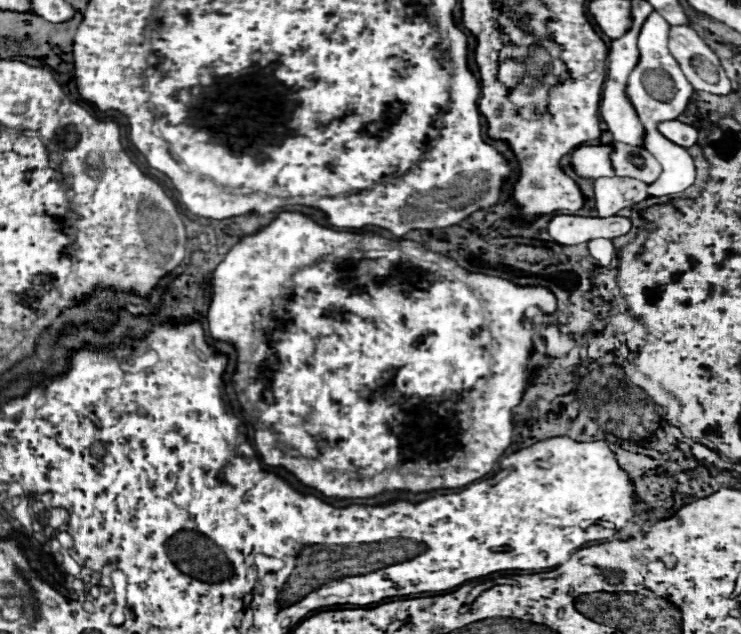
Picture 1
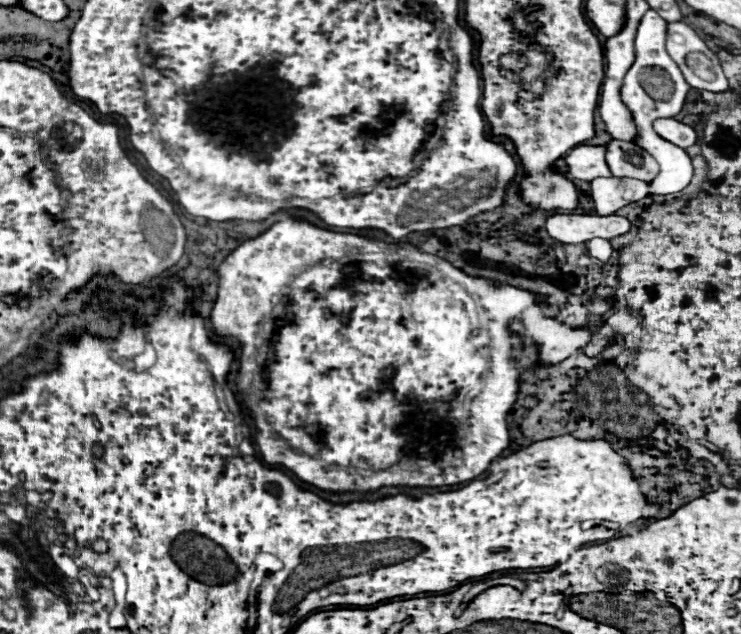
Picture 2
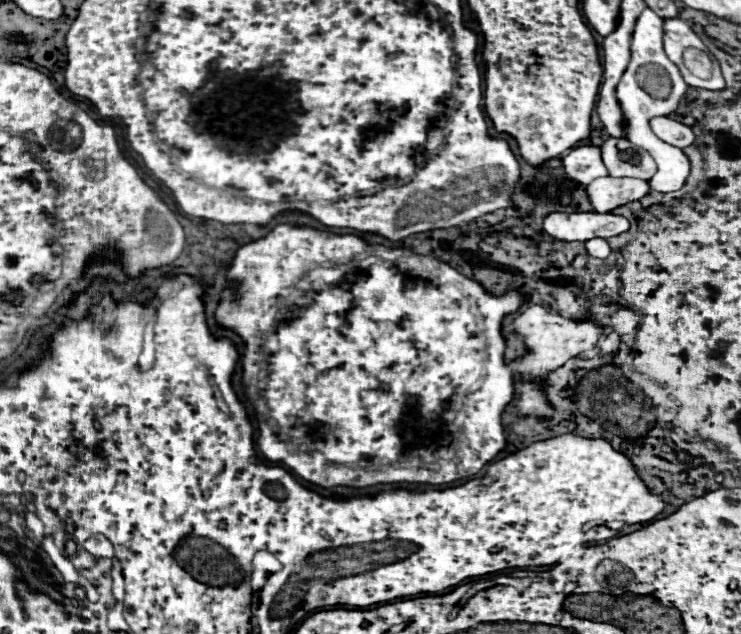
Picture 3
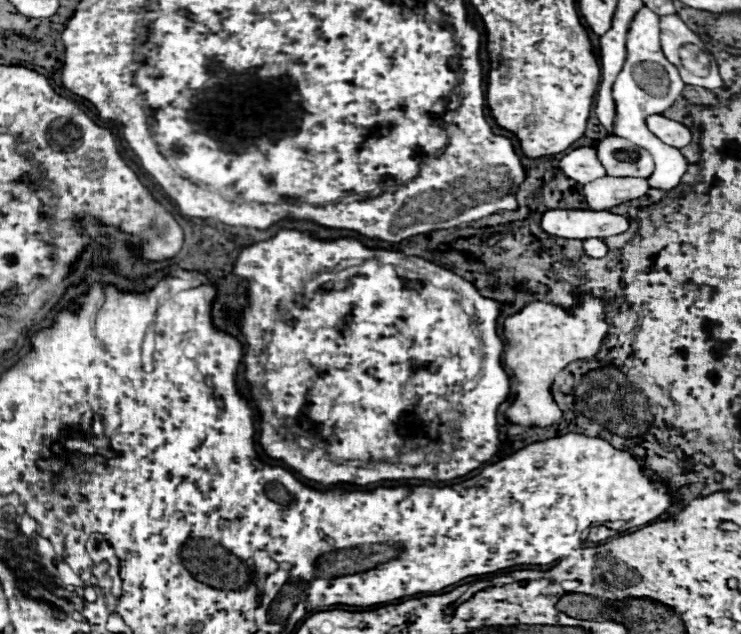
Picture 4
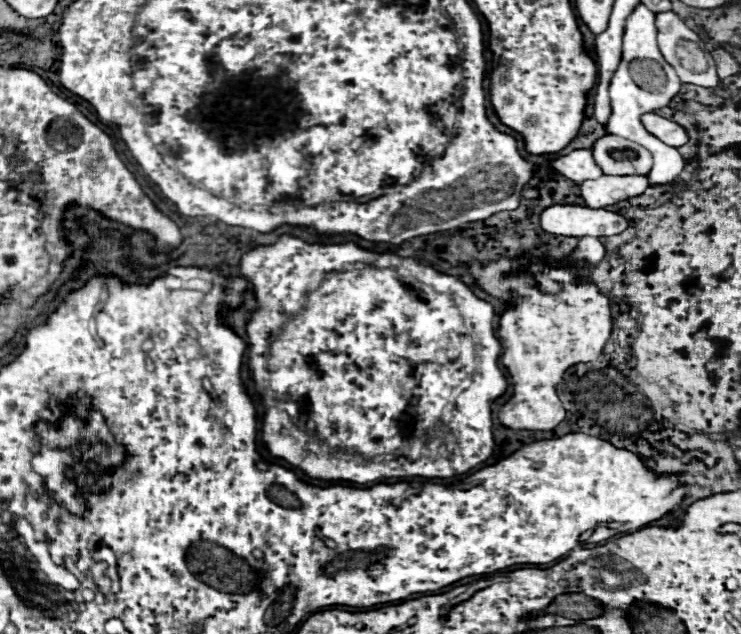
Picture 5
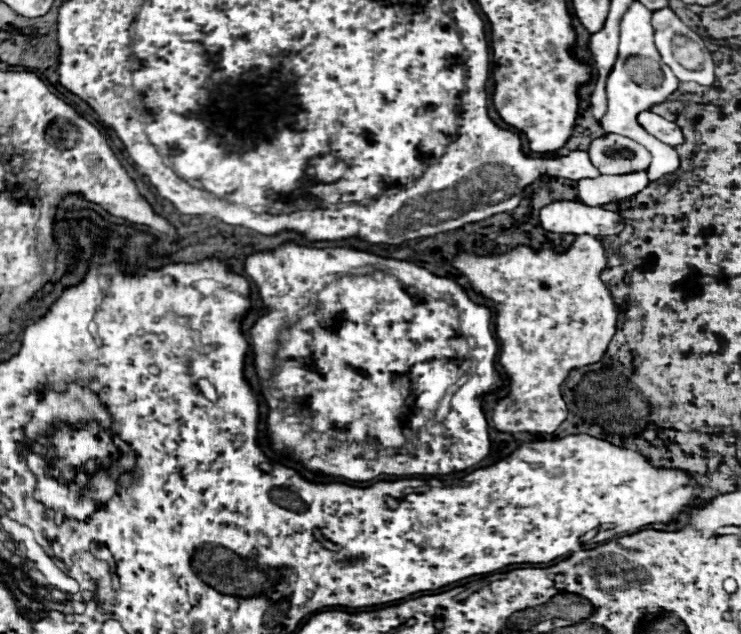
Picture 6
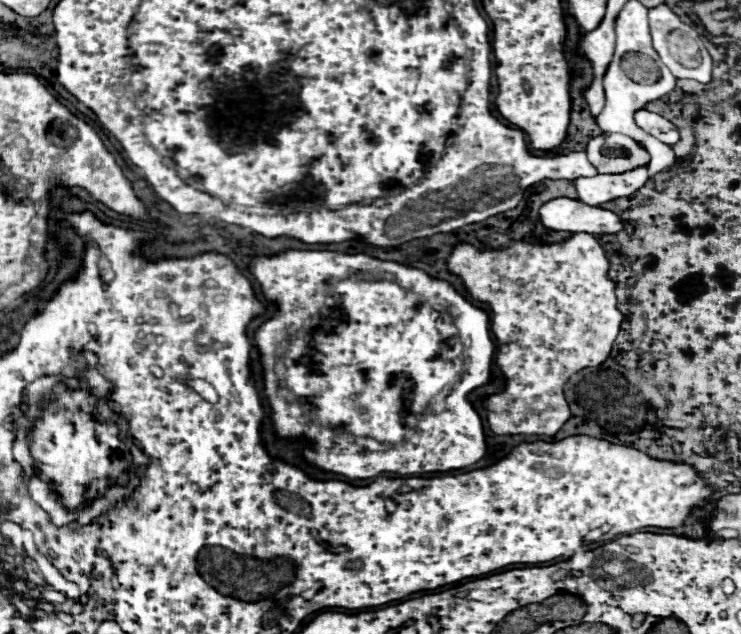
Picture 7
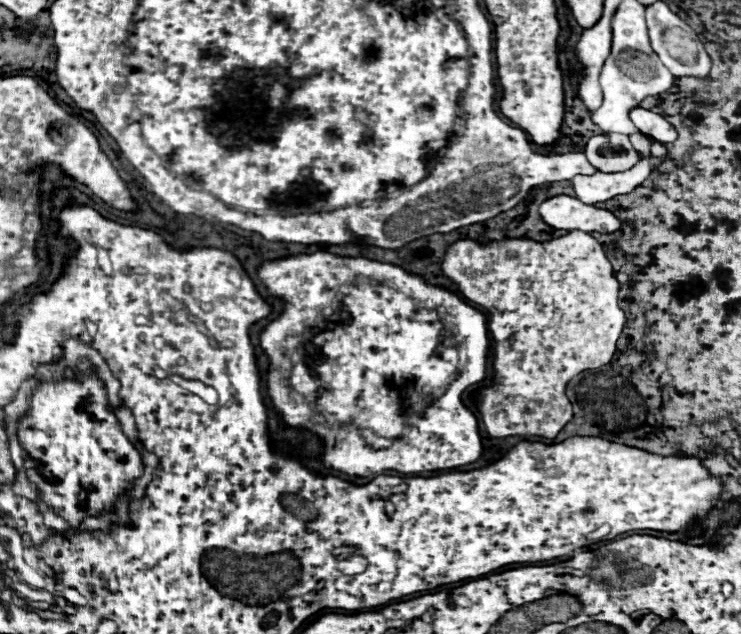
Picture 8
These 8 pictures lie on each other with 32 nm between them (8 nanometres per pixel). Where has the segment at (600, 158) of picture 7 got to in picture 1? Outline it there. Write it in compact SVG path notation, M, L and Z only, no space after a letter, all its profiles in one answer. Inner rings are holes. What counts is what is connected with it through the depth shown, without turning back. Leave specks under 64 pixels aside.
M612 142L616 152L612 154L612 166L616 176L622 178L636 178L646 184L652 184L660 172L660 162L644 148L632 148L628 144L616 144Z

